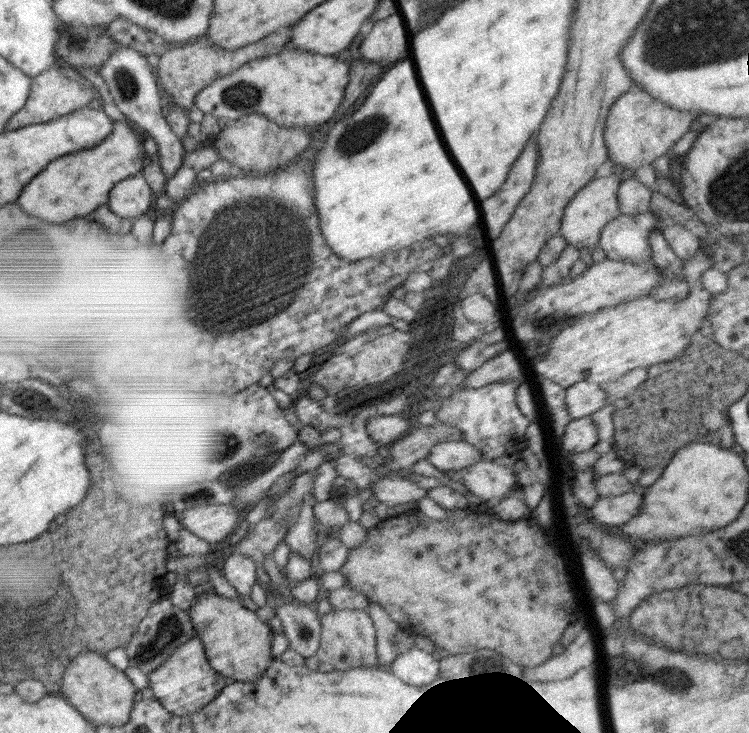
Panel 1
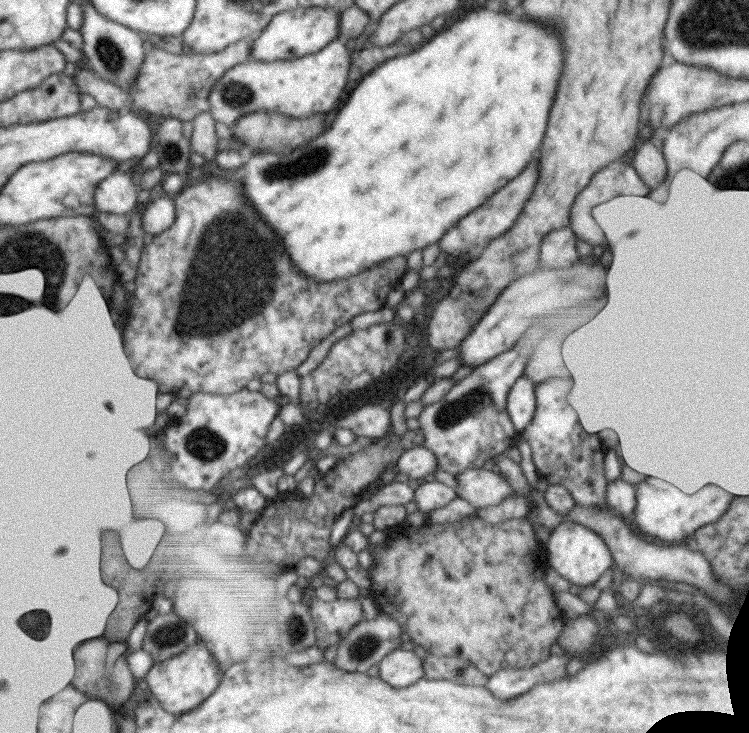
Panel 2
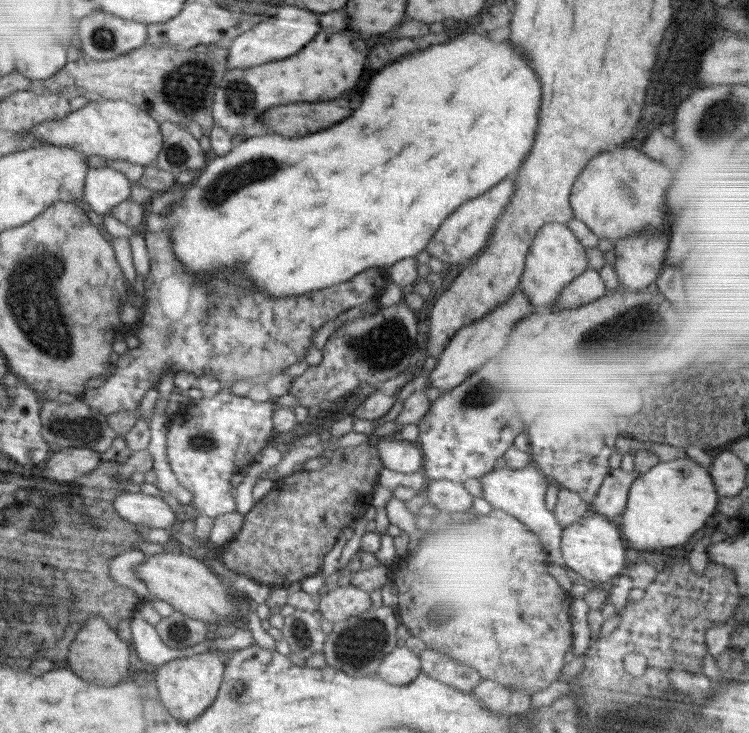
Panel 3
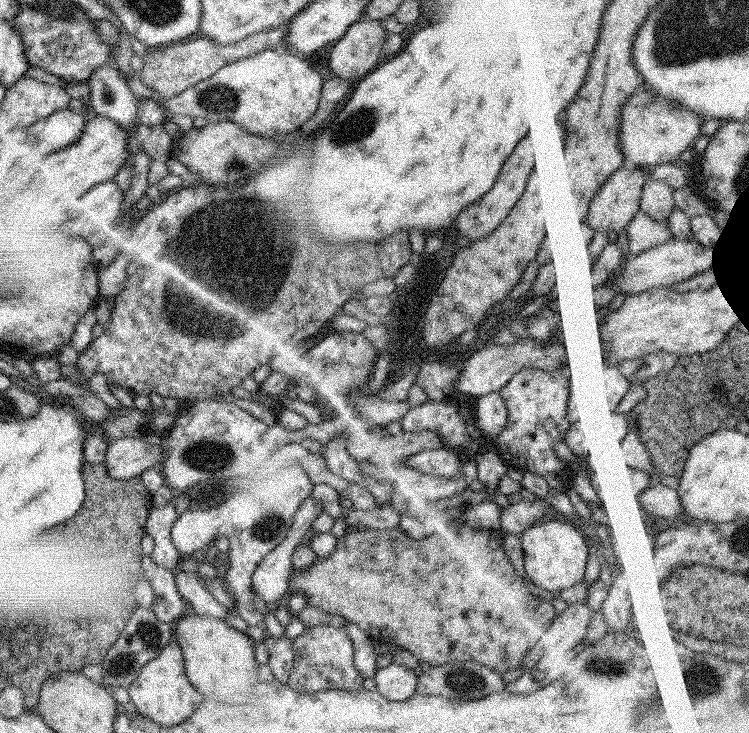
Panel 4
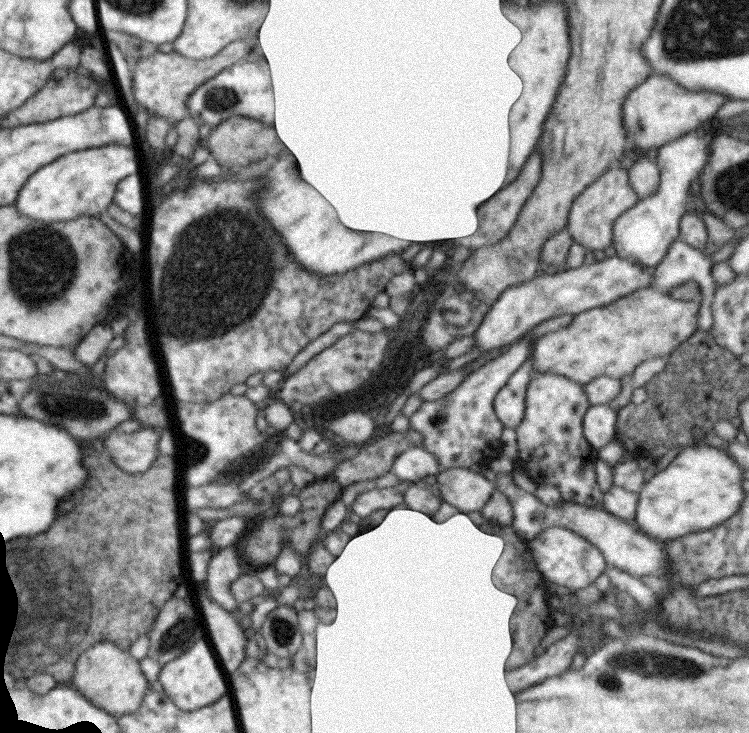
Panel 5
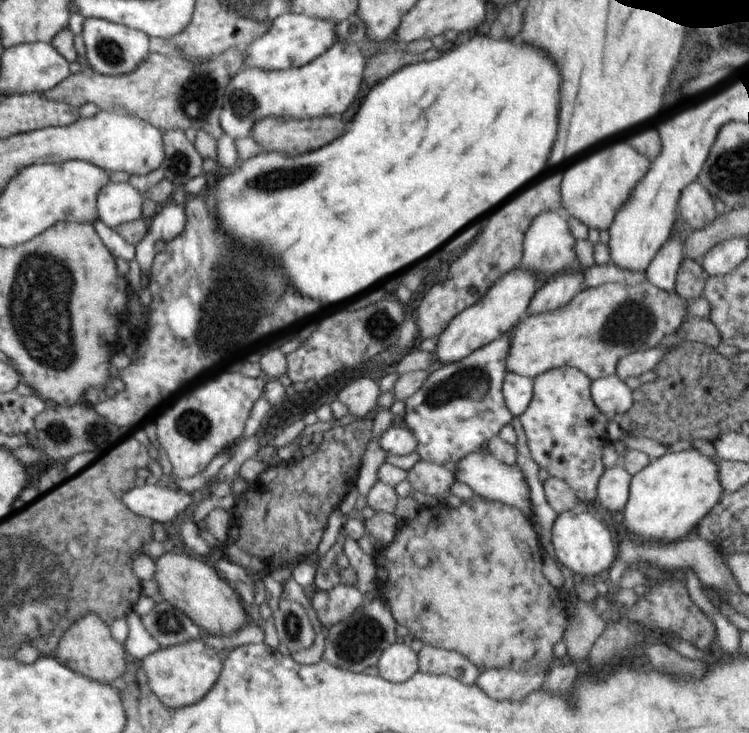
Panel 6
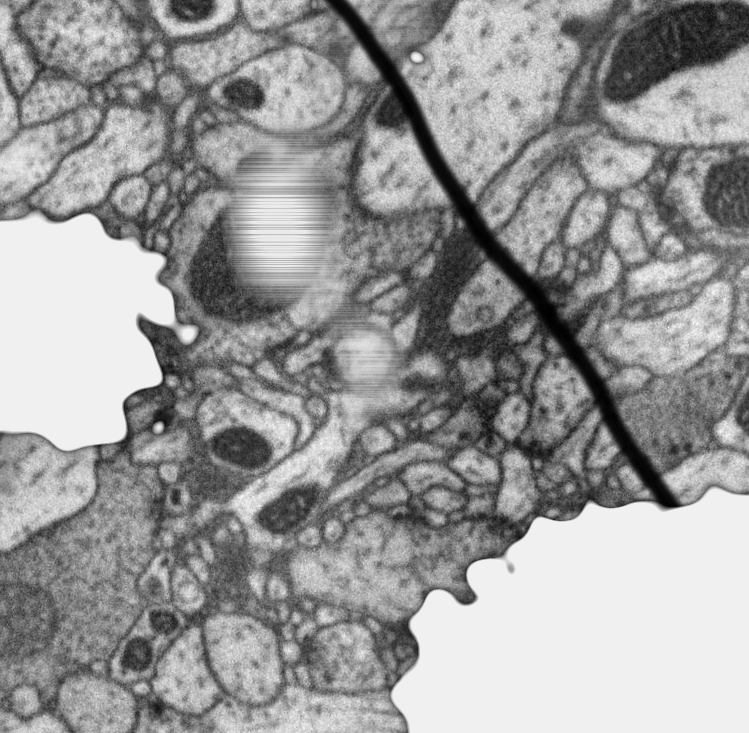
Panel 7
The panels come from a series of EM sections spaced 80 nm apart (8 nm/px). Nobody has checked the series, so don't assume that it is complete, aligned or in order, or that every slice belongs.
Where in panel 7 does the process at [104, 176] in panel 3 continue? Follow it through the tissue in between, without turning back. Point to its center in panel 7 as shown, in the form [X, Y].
[131, 198]

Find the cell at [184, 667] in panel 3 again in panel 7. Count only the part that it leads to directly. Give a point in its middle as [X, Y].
[182, 682]

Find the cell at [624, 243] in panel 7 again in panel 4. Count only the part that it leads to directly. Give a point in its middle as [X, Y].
[657, 200]

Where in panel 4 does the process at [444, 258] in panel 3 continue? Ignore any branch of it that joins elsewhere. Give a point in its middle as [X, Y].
[478, 222]

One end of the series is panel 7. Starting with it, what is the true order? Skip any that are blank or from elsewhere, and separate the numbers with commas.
7, 4, 1, 5, 2, 6, 3

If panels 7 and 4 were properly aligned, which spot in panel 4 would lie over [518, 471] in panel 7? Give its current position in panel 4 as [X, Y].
[494, 479]

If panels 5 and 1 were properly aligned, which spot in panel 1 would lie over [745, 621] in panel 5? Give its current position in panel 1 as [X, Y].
[735, 624]

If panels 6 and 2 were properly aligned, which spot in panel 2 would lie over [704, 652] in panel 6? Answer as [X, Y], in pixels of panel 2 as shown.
[707, 657]

